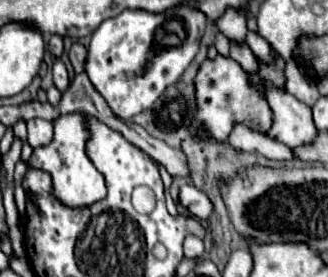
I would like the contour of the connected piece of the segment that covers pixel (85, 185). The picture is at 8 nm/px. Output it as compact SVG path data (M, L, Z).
M69 113L61 115L55 119L55 137L47 147L37 147L29 159L31 169L41 169L51 175L53 183L53 197L63 203L65 207L87 207L97 201L101 201L107 195L105 179L103 175L93 167L91 159L85 153L85 143L87 143L87 129L85 129L85 119L81 113Z

